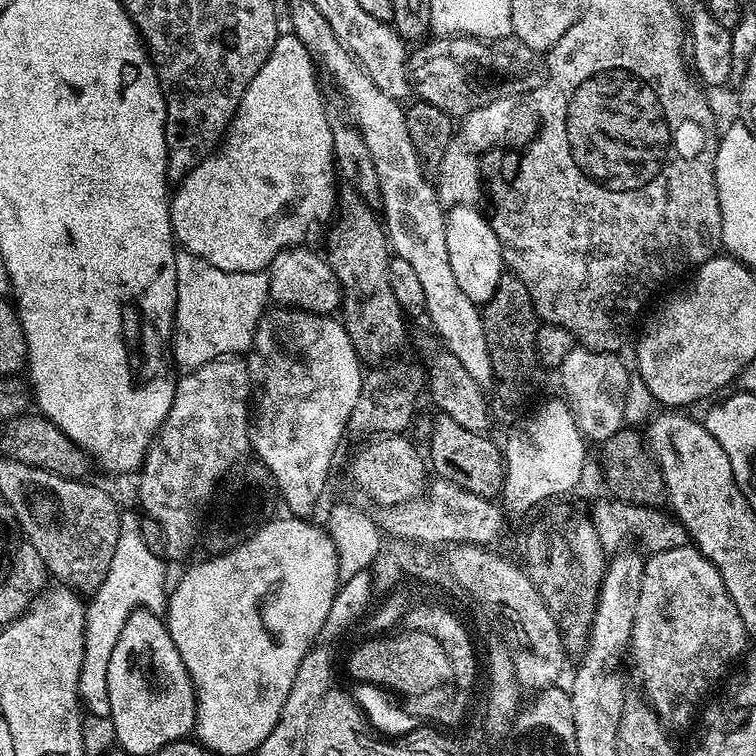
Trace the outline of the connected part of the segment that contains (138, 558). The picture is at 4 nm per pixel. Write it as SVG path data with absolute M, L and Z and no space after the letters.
M123 511L114 557L104 580L85 605L84 648L79 672L79 694L85 709L93 716L109 717L108 672L110 658L116 655L118 638L123 635L126 620L139 608L161 613L167 607L168 590L163 557L154 555L142 541L141 515Z

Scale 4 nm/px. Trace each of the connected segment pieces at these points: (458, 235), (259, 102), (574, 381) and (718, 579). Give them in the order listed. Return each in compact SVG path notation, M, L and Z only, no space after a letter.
M459 204L457 208L447 209L444 229L446 254L450 254L450 267L454 269L454 278L462 289L462 294L469 296L470 302L483 306L496 293L506 265L500 240L494 234L489 217L485 213L483 216L478 209L471 204Z
M294 34L277 35L274 46L258 74L250 78L250 86L242 94L239 106L236 107L235 117L226 133L221 139L217 149L197 166L188 177L179 181L180 188L171 193L170 211L172 213L172 235L183 251L194 254L212 266L218 266L218 270L227 272L262 272L272 263L272 259L282 250L303 245L304 240L311 232L323 229L337 215L338 212L338 181L334 171L336 155L334 154L334 134L332 133L333 121L328 120L328 112L324 109L324 98L320 94L320 86L316 82L318 66L313 57L306 50L306 46Z
M578 346L566 354L566 362L558 369L562 399L574 414L574 422L585 441L603 442L620 428L625 427L624 407L628 394L630 368L611 352L595 352Z
M678 546L674 550L653 552L645 559L630 658L632 654L632 664L636 667L636 676L644 691L643 699L647 707L659 716L665 729L687 729L697 719L702 705L713 695L717 685L729 675L728 667L745 655L749 644L748 632L742 626L738 606L734 606L722 582L722 574L718 574L716 567L695 546Z

